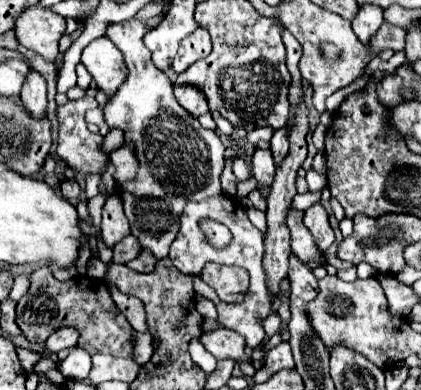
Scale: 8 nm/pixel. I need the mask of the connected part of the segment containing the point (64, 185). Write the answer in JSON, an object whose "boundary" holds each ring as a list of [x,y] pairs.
{"boundary":[[[63,180],[63,182],[61,182],[61,194],[63,194],[67,200],[75,200],[75,198],[79,198],[81,188],[79,188],[79,184],[77,184],[75,180]]]}

